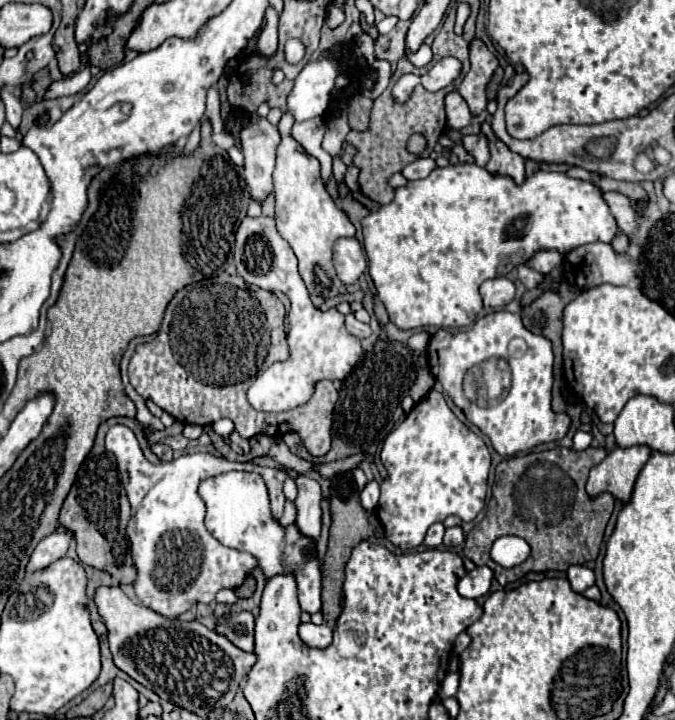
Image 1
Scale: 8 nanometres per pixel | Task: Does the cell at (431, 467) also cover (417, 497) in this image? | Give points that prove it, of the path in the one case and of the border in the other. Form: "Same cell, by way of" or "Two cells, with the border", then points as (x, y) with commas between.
Same cell, by way of (425, 484)

